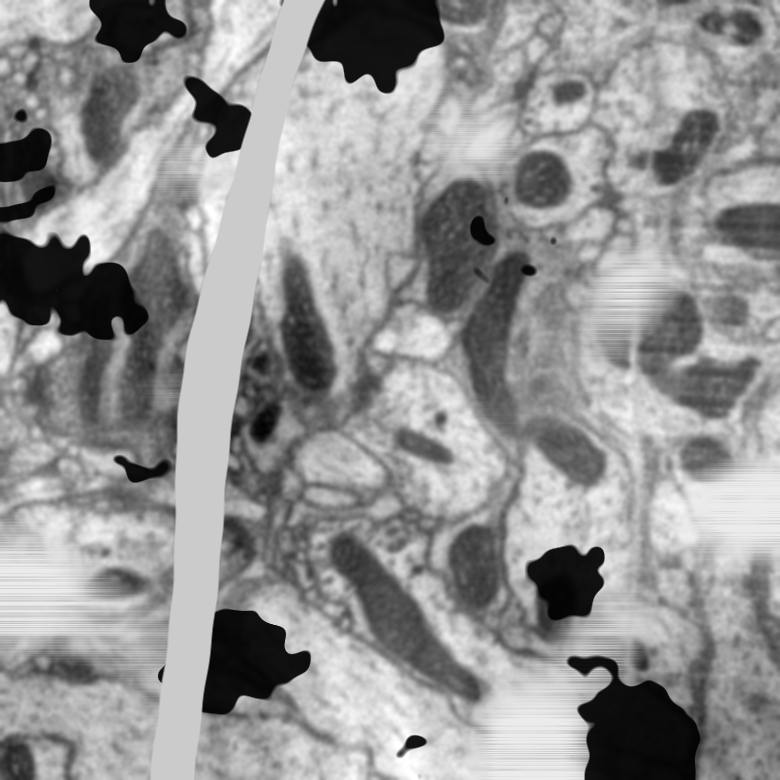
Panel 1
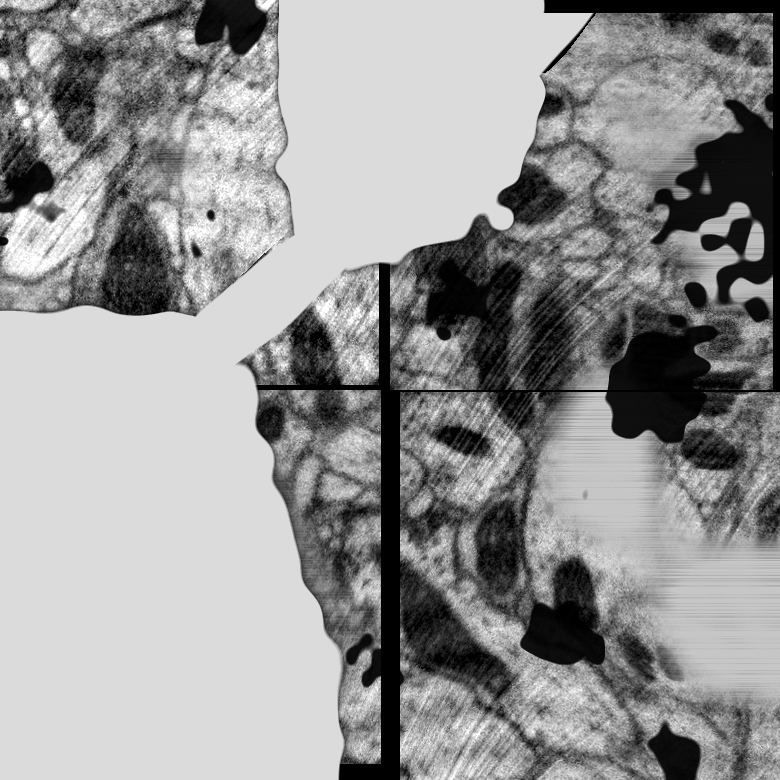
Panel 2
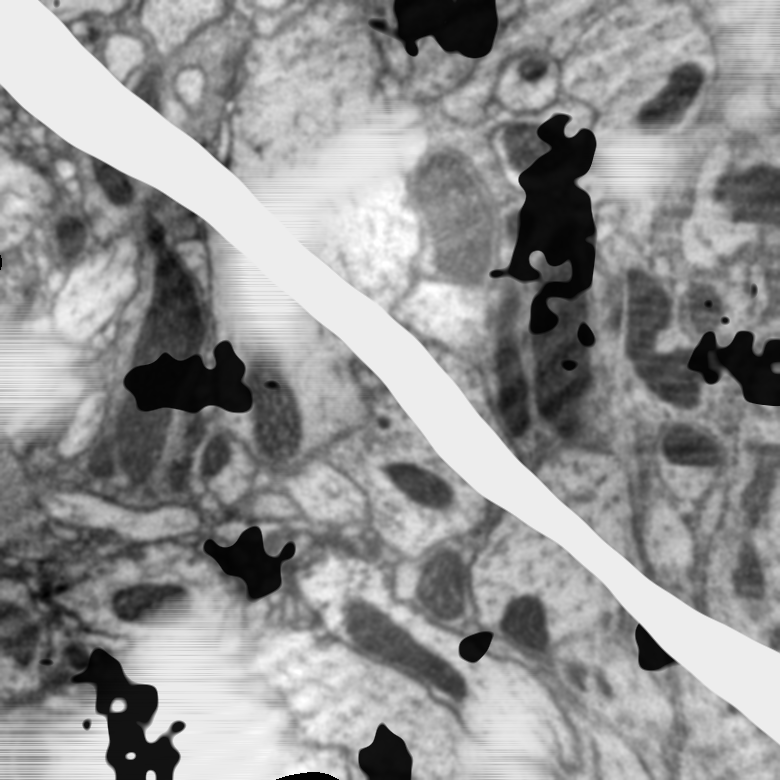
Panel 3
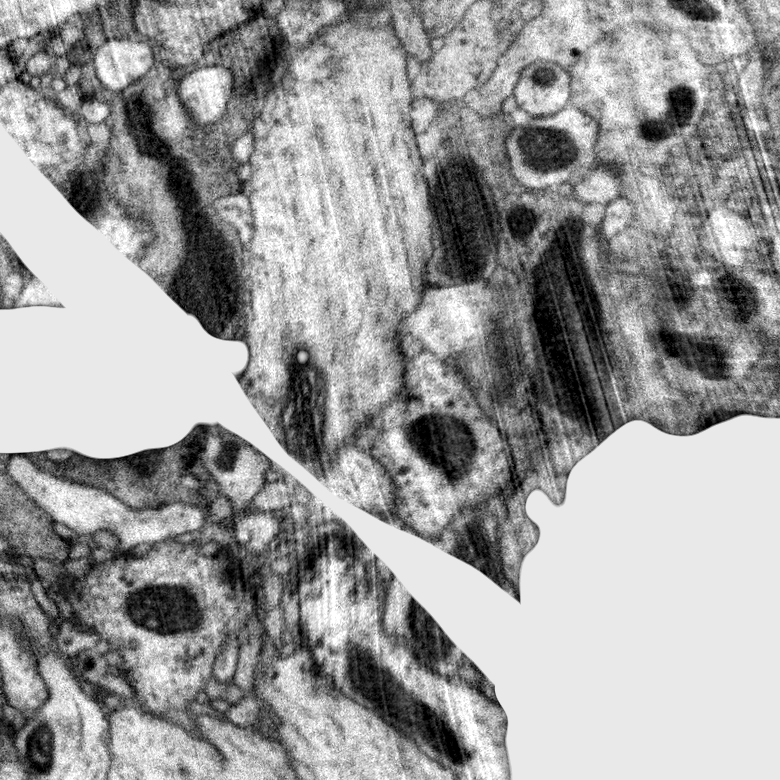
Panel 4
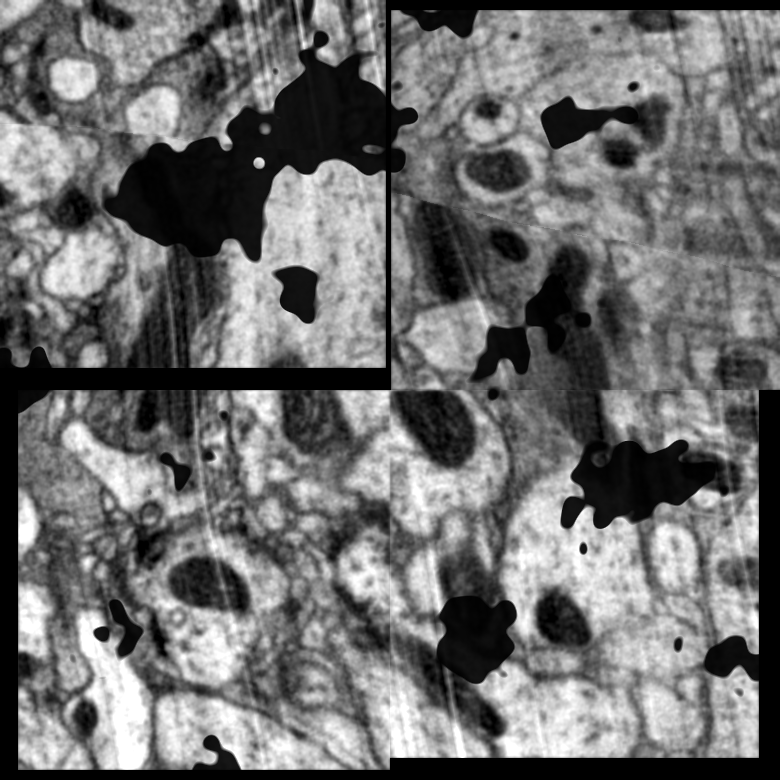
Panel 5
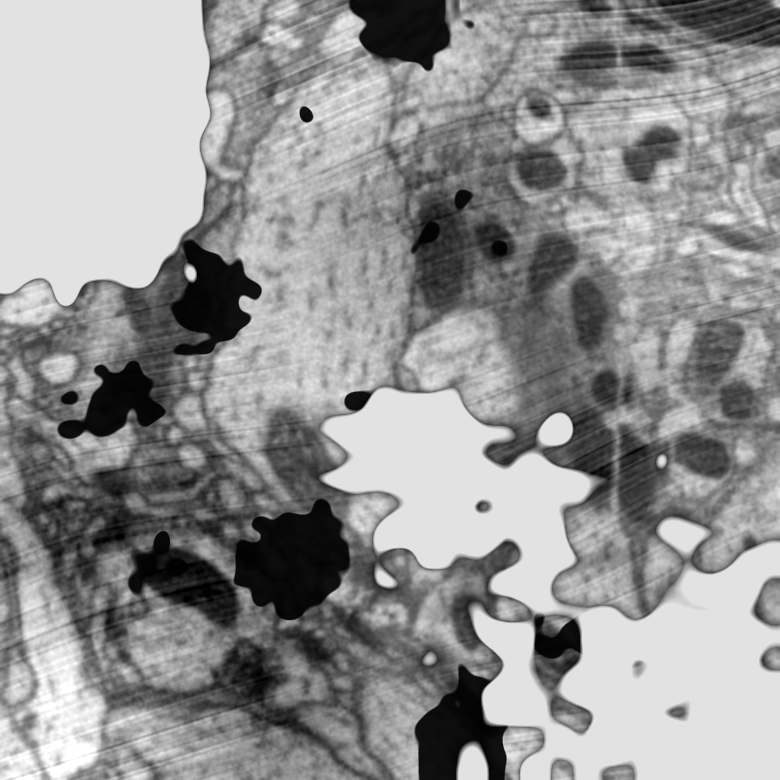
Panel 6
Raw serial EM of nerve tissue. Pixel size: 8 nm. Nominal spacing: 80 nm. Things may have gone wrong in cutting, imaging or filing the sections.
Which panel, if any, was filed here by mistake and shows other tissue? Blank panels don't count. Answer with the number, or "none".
none

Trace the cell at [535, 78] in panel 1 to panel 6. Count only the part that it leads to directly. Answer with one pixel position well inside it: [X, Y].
[539, 117]

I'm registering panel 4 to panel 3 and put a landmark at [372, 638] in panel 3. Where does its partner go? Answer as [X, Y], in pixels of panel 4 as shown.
[358, 676]

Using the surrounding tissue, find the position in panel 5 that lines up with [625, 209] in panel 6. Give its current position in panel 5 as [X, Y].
[603, 197]

